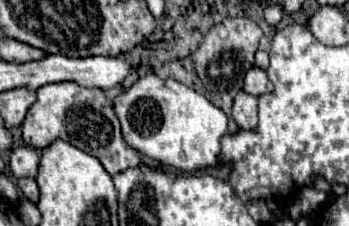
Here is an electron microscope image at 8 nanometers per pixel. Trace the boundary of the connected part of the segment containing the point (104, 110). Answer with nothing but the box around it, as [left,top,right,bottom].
[21,82,143,174]

